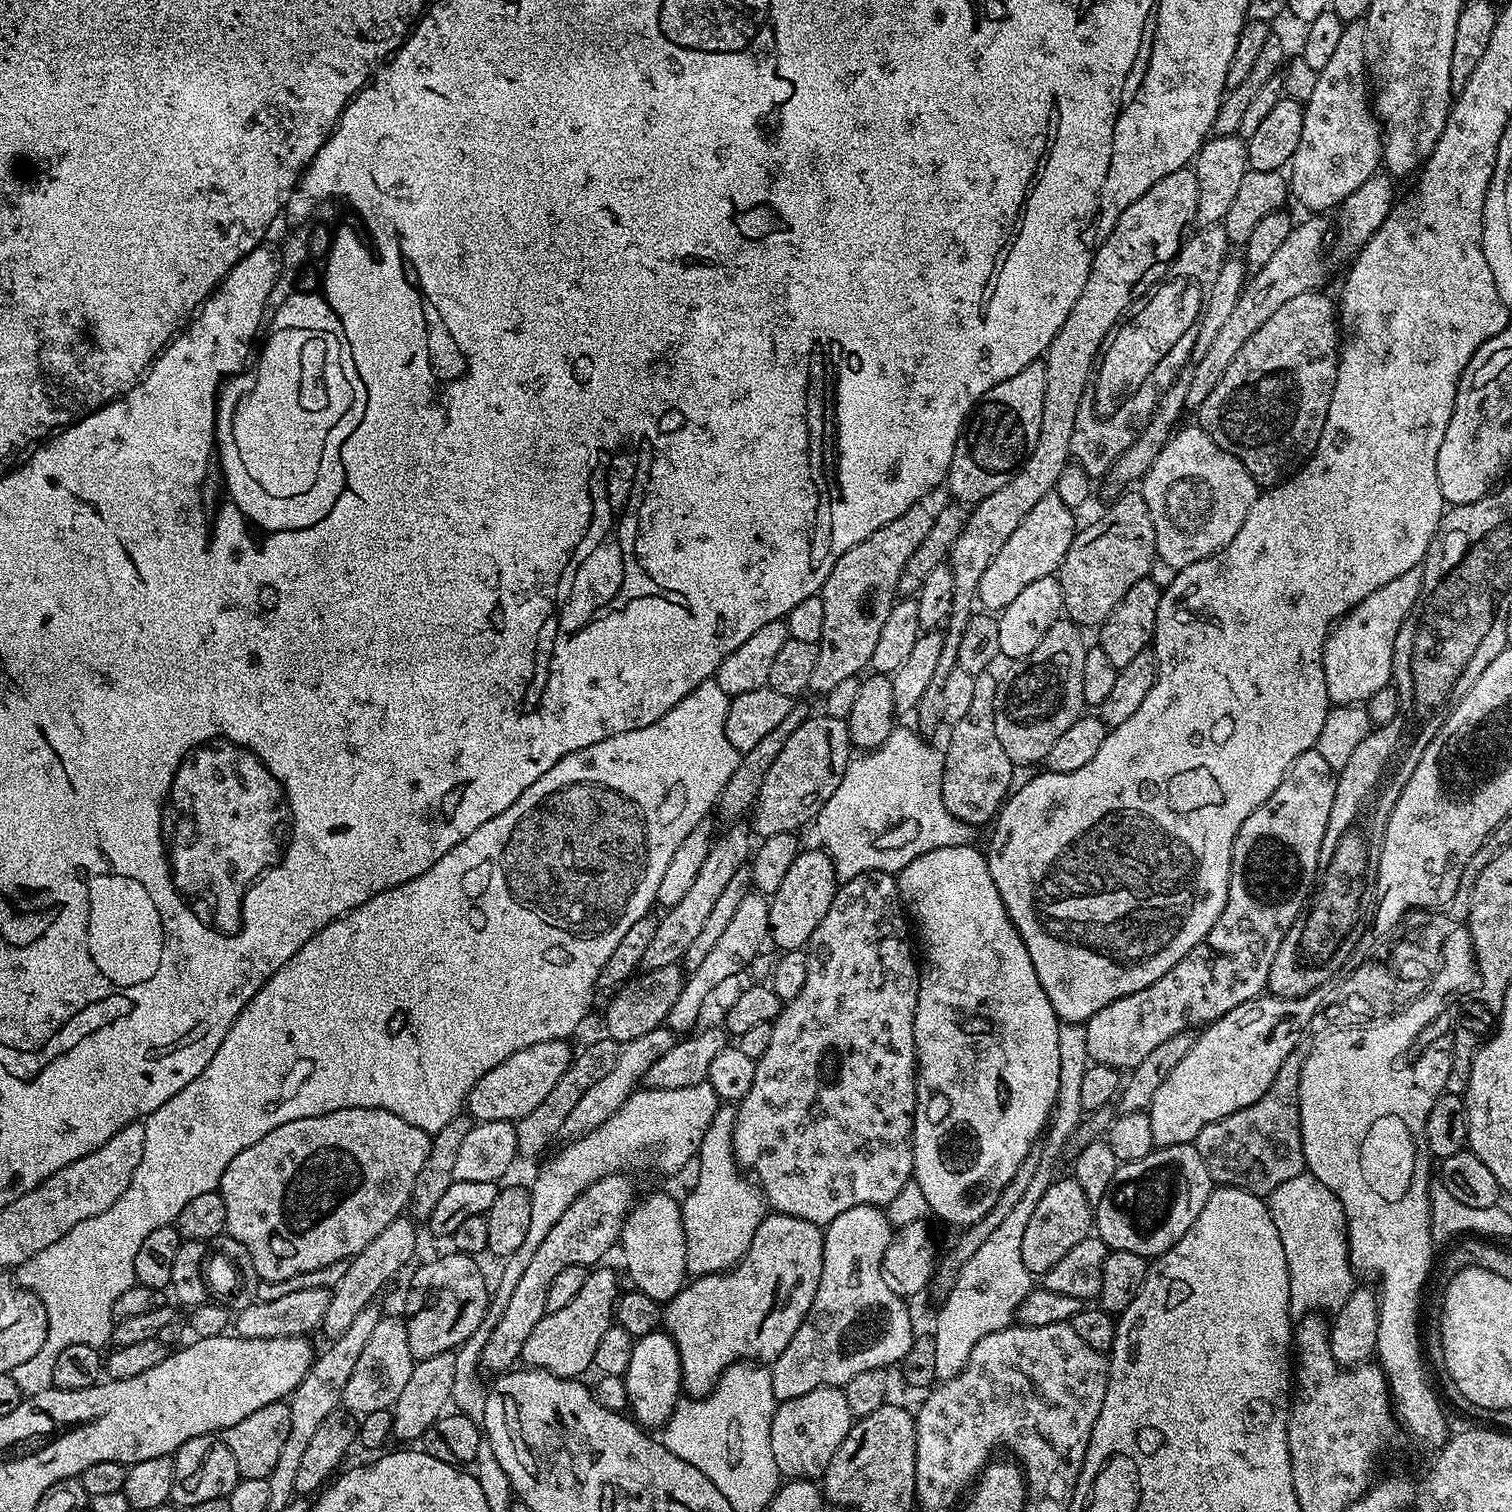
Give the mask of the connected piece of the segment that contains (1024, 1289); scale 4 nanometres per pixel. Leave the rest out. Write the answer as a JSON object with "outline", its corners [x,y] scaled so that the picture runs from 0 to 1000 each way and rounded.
{"outline":[[[702,677],[700,681],[700,726],[688,759],[688,771],[687,774],[684,774],[684,779],[681,779],[679,790],[676,790],[671,800],[668,800],[668,804],[660,810],[660,813],[657,813],[657,816],[655,816],[655,819],[647,824],[644,832],[637,836],[629,854],[622,862],[624,863],[619,870],[618,879],[618,906],[620,913],[624,914],[633,910],[639,903],[642,893],[644,893],[644,890],[647,890],[652,882],[667,878],[671,874],[675,861],[684,851],[683,842],[680,841],[679,835],[676,835],[676,816],[679,816],[679,810],[681,809],[681,803],[684,803],[684,798],[687,798],[689,790],[697,780],[696,772],[701,761],[707,759],[710,750],[716,743],[718,734],[714,723],[718,706],[717,677]]]}

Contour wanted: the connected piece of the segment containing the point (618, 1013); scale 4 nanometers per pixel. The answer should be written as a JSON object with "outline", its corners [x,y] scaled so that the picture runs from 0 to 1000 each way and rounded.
{"outline":[[[444,638],[424,642],[417,648],[411,651],[404,657],[405,662],[399,669],[401,687],[408,688],[412,692],[419,687],[425,687],[425,684],[430,684],[430,681],[437,679],[443,671],[444,665],[448,663],[453,647],[453,641],[450,638]]]}

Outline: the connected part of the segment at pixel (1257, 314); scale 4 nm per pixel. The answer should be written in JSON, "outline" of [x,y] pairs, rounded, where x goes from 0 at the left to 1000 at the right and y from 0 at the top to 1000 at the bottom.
{"outline":[[[876,144],[865,145],[868,146],[862,146],[860,148],[859,146],[855,150],[853,157],[848,160],[848,163],[841,169],[840,173],[837,173],[837,176],[835,176],[835,179],[830,180],[823,187],[813,210],[810,214],[808,218],[806,219],[797,235],[790,240],[792,242],[788,249],[785,249],[784,271],[794,271],[795,266],[798,266],[798,261],[800,261],[800,258],[803,258],[803,255],[806,255],[806,253],[811,247],[811,242],[816,239],[819,231],[821,231],[821,229],[824,229],[824,226],[827,224],[827,221],[829,221],[829,218],[832,218],[832,216],[835,216],[835,213],[837,213],[837,210],[840,210],[843,205],[851,202],[851,200],[853,200],[853,197],[858,197],[858,194],[876,190],[875,188],[881,180],[880,176],[876,173],[875,161],[878,148]]]}

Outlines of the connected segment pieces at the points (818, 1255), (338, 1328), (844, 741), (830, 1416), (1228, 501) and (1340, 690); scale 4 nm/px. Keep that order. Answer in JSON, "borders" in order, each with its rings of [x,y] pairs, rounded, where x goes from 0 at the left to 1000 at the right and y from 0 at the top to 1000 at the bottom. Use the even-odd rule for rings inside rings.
{"borders":[[[[514,802],[506,804],[499,816],[499,821],[496,821],[493,829],[481,841],[456,846],[449,856],[440,862],[440,880],[447,888],[450,896],[450,915],[452,920],[456,924],[465,925],[470,922],[476,913],[476,909],[483,903],[487,901],[510,901],[515,898],[517,893],[522,890],[525,880],[530,877],[538,861],[538,856],[541,856],[544,831],[545,816],[543,810]]],[[[269,804],[263,804],[261,808],[258,808],[258,811],[255,811],[255,813],[253,813],[253,816],[250,816],[250,819],[247,819],[247,821],[245,821],[245,824],[242,824],[242,827],[230,834],[229,843],[219,854],[218,866],[216,866],[213,876],[213,881],[217,885],[226,884],[233,876],[234,872],[237,872],[237,869],[239,869],[239,866],[247,862],[246,858],[272,835],[275,828],[274,811]]],[[[547,472],[535,473],[534,476],[520,488],[520,493],[512,501],[512,507],[507,511],[504,522],[499,532],[500,540],[496,542],[501,554],[505,554],[521,550],[528,551],[531,545],[536,546],[548,528],[554,522],[557,512],[562,505],[562,485],[560,476],[555,476]]],[[[558,917],[542,918],[528,925],[515,927],[511,938],[509,959],[517,977],[536,979],[544,977],[549,964],[552,964],[552,959],[557,956],[557,951],[560,951],[564,941]]],[[[789,282],[780,284],[775,286],[755,317],[755,327],[763,345],[765,367],[777,377],[787,374],[798,368],[804,368],[812,362],[816,353],[821,351],[821,345],[824,345],[824,340],[827,340],[827,335],[829,335],[832,327],[831,317],[825,313],[822,306],[816,303],[816,300],[806,296],[796,286],[796,283]]],[[[941,375],[933,376],[922,385],[911,388],[907,393],[903,393],[898,401],[894,402],[887,410],[884,410],[879,418],[874,430],[874,443],[877,446],[877,459],[882,466],[901,466],[911,456],[921,452],[922,438],[922,422],[927,417],[927,411],[937,399],[940,390]]]]}

